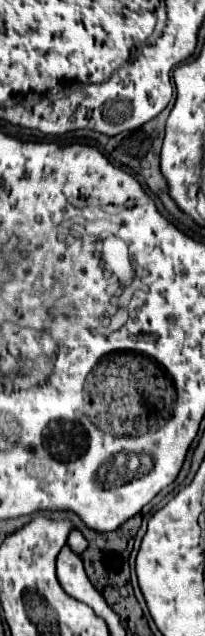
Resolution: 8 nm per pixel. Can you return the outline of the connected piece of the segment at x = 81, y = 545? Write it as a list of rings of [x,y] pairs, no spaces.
[[[73,529],[69,533],[69,537],[67,537],[67,547],[71,547],[71,551],[75,551],[79,555],[79,553],[83,553],[87,549],[87,541],[77,529]]]

